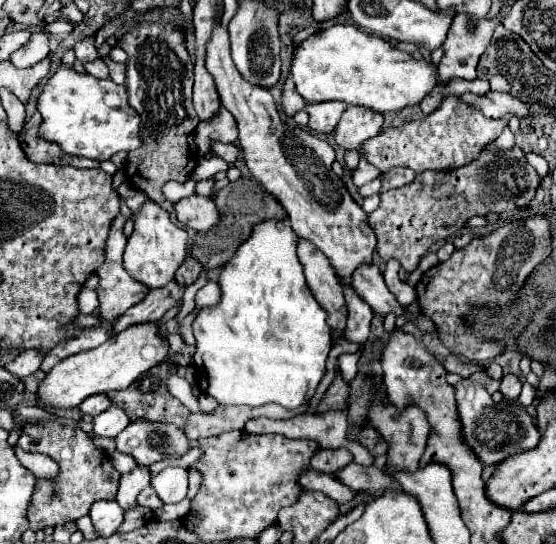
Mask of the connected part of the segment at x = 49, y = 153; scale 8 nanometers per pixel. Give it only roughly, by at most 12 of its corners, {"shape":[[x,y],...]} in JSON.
{"shape":[[41,115],[25,123],[21,147],[33,163],[97,167],[39,135]]}

